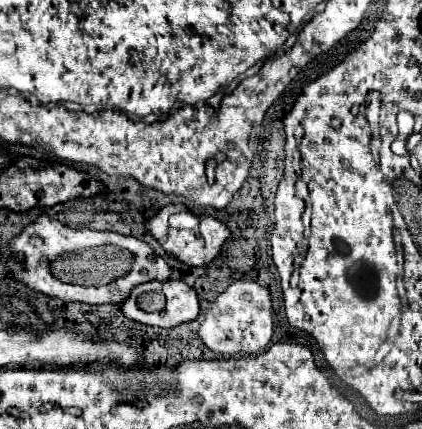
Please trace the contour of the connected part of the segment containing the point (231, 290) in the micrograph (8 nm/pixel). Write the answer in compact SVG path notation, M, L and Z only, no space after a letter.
M239 279L229 285L211 305L199 327L199 337L215 353L223 357L257 355L265 351L273 335L273 307L269 289L251 279Z

